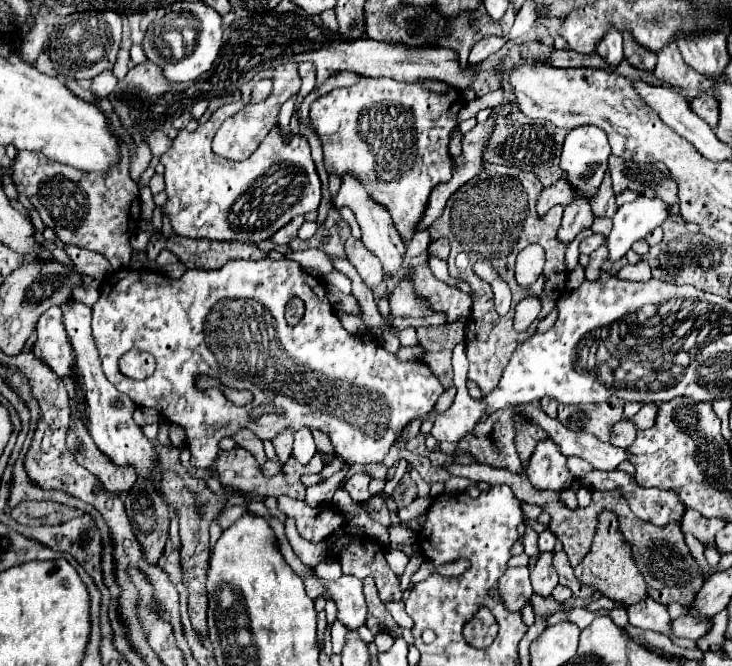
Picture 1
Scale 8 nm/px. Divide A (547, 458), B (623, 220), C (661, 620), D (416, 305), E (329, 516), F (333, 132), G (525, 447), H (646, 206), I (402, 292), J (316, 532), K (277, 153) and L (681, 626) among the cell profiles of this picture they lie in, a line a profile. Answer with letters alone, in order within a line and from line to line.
A
B H
C
D I
E J
F
G
K
L

